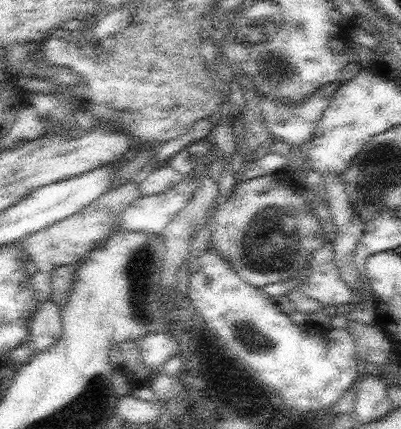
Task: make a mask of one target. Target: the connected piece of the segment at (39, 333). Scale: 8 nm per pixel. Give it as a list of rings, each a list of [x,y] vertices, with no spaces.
[[[50,298],[38,308],[30,321],[30,333],[28,339],[33,342],[34,355],[52,348],[63,330],[63,319],[58,304]]]

